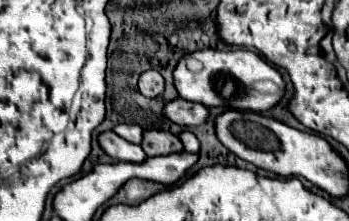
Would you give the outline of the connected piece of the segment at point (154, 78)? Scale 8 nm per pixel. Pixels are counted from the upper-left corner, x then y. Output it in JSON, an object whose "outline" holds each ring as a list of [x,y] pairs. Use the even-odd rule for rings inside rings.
{"outline":[[[155,69],[143,71],[143,73],[139,75],[137,87],[139,87],[139,91],[141,91],[145,97],[149,97],[149,99],[159,97],[159,95],[163,93],[163,77],[161,77],[159,71],[155,71]]]}

